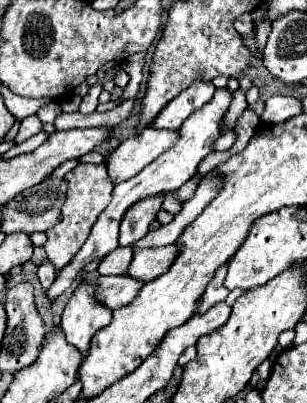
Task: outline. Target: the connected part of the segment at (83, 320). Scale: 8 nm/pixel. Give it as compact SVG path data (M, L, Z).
M84 283L82 287L78 287L62 313L62 331L66 335L66 341L78 347L82 357L88 353L94 333L112 321L112 311L92 299L92 285L94 283Z

